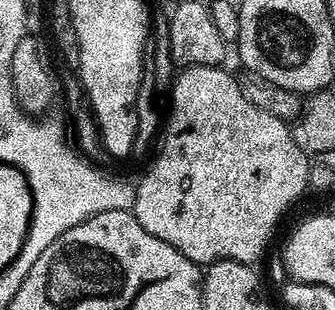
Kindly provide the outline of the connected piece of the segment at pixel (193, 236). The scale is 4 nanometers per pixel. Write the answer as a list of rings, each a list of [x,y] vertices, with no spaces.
[[[185,66],[179,71],[176,83],[172,86],[172,107],[168,110],[168,127],[163,127],[164,143],[152,162],[152,167],[144,174],[144,179],[136,182],[136,205],[134,213],[138,224],[150,232],[150,236],[158,236],[158,240],[166,240],[170,248],[178,248],[182,256],[197,264],[211,264],[214,262],[247,262],[256,264],[256,261],[268,250],[268,241],[280,222],[280,217],[299,200],[308,190],[308,171],[310,159],[296,142],[292,135],[292,126],[278,116],[270,116],[270,112],[262,112],[262,108],[254,108],[250,100],[242,92],[239,81],[224,71],[220,66]]]

